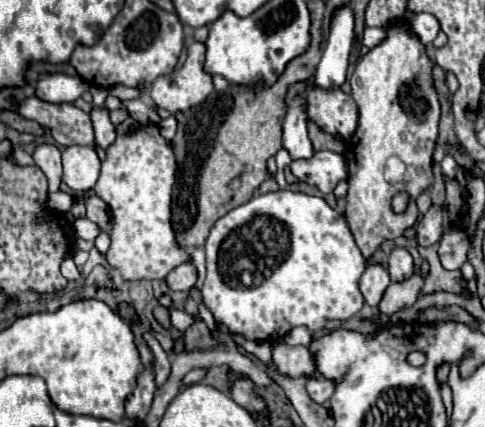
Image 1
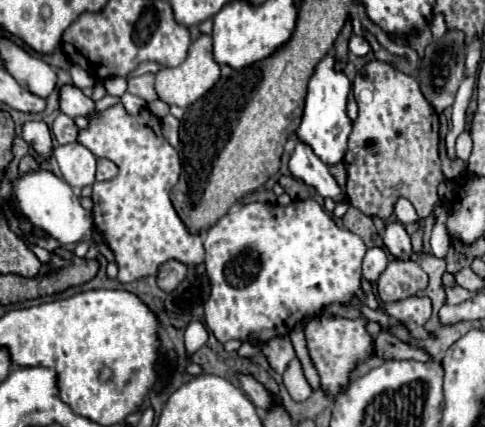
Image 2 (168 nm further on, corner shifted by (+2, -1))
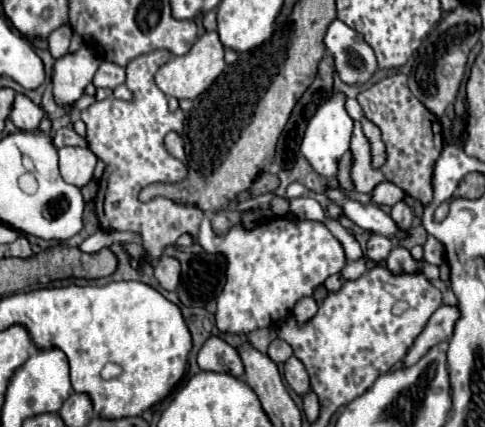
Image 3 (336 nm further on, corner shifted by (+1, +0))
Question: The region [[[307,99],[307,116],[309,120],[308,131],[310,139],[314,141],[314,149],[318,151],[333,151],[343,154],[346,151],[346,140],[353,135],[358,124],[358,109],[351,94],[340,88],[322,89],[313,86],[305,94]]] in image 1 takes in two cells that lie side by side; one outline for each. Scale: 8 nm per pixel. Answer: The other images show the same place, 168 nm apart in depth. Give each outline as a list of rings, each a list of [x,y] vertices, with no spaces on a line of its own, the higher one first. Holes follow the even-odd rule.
[[[313,86],[305,94],[307,99],[307,116],[309,122],[315,123],[324,133],[347,140],[353,135],[358,124],[358,109],[351,94],[345,93],[340,88],[322,89]]]
[[[309,122],[308,131],[310,131],[310,139],[314,141],[314,149],[318,151],[333,151],[333,153],[343,154],[346,151],[345,140],[339,137],[329,135],[320,130],[315,123]]]

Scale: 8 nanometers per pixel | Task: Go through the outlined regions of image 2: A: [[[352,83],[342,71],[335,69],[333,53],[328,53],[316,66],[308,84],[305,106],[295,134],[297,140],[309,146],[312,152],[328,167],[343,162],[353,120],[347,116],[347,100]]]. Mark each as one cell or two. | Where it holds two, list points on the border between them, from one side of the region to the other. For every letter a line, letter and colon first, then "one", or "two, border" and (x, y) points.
A: one

